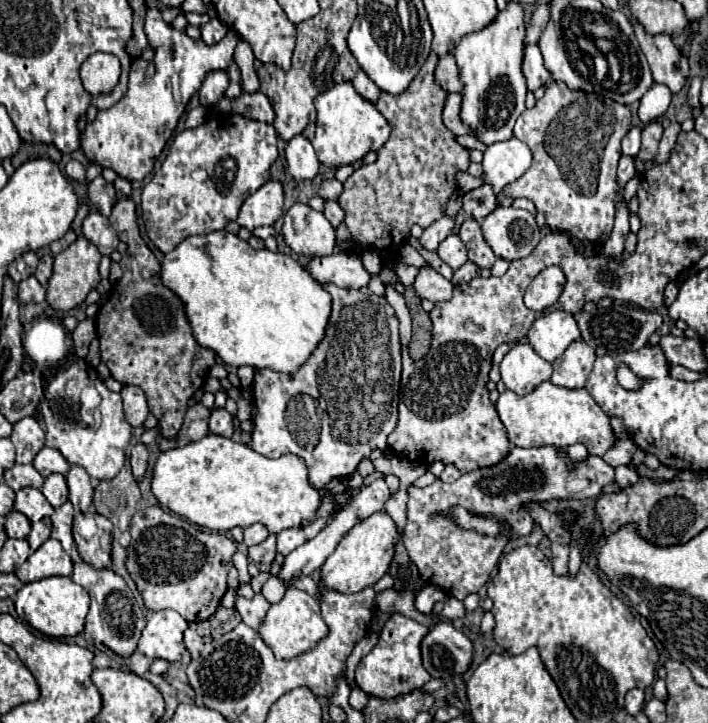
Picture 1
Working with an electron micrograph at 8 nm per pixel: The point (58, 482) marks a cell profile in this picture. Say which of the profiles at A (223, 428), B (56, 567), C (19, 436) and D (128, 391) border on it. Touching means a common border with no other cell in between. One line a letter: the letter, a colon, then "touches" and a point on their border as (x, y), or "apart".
A: apart
B: apart
C: apart
D: apart

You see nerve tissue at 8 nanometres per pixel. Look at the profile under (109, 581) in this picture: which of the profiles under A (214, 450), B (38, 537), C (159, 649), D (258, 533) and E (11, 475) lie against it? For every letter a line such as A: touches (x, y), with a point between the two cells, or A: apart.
A: apart
B: apart
C: touches (140, 636)
D: apart
E: apart

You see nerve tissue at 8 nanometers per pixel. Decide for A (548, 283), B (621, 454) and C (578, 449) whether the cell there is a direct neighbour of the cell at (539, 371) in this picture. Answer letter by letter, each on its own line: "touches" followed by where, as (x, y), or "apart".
A: apart
B: apart
C: apart

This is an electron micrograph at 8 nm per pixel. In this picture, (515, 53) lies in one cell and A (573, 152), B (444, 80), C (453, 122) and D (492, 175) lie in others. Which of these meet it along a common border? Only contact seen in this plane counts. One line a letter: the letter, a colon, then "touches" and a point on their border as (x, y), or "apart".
A: touches (516, 121)
B: touches (458, 72)
C: touches (462, 118)
D: touches (501, 140)

